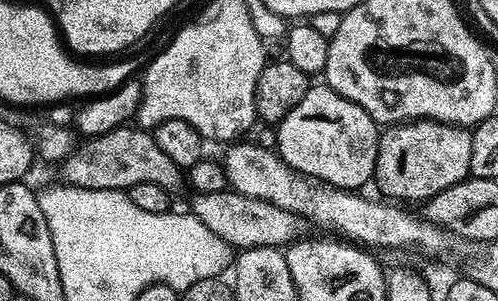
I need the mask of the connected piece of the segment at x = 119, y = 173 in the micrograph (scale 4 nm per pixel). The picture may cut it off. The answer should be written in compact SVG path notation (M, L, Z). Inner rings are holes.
M121 127L101 137L87 138L77 144L67 159L59 162L59 180L83 189L119 189L126 191L138 183L158 183L169 191L182 181L182 170L158 147L155 136L139 127Z

